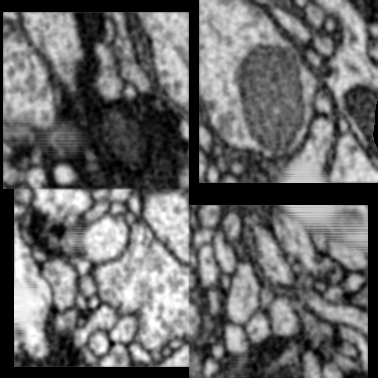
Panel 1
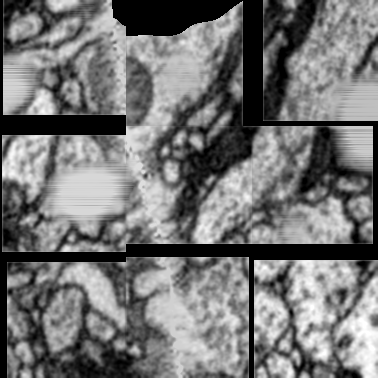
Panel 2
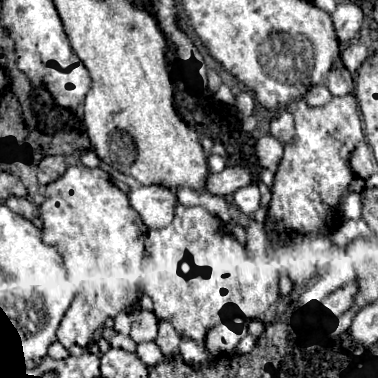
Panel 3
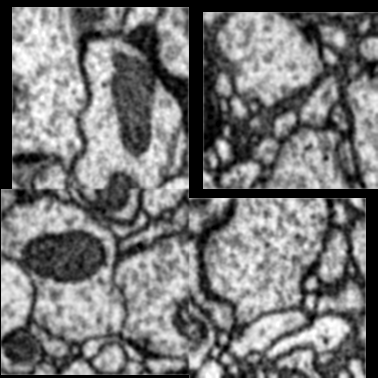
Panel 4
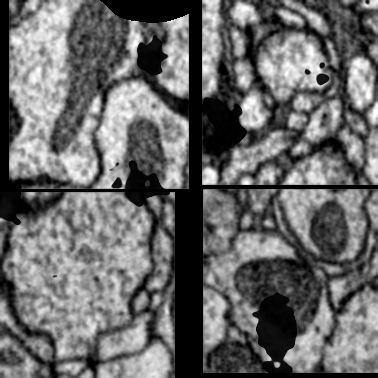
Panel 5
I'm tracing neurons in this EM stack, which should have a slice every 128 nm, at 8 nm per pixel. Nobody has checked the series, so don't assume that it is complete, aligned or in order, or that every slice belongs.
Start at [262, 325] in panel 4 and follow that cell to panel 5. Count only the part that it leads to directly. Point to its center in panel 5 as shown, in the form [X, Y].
[130, 341]

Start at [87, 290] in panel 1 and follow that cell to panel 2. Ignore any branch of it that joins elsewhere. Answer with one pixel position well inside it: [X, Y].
[285, 346]

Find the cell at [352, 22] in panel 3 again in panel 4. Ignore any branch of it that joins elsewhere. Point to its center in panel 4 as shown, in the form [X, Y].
[314, 111]

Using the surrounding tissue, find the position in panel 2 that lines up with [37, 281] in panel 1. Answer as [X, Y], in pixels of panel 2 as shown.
[344, 318]

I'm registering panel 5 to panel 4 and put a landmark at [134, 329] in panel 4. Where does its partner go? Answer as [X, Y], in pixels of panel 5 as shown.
[352, 351]

